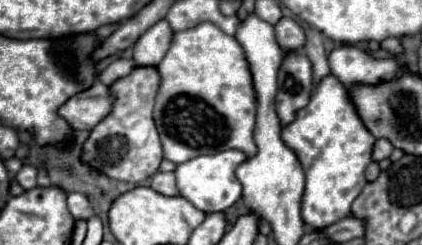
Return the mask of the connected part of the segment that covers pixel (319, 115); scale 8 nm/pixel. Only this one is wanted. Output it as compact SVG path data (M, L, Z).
M332 75L324 77L310 97L310 103L298 111L294 123L282 129L282 141L296 153L306 175L302 195L302 219L314 229L324 229L352 215L352 203L366 185L364 171L372 161L374 137L366 131L344 85Z

